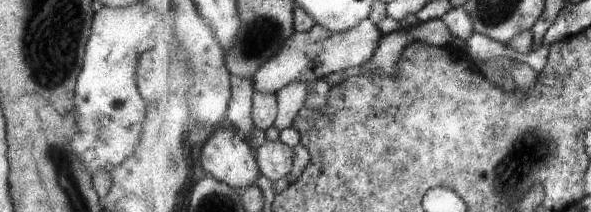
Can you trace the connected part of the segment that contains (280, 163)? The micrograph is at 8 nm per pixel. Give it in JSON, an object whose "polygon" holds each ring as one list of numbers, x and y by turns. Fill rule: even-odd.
{"polygon":[[282,139,268,140,256,150,262,173,274,182,290,177,295,167,295,148,287,145]]}

